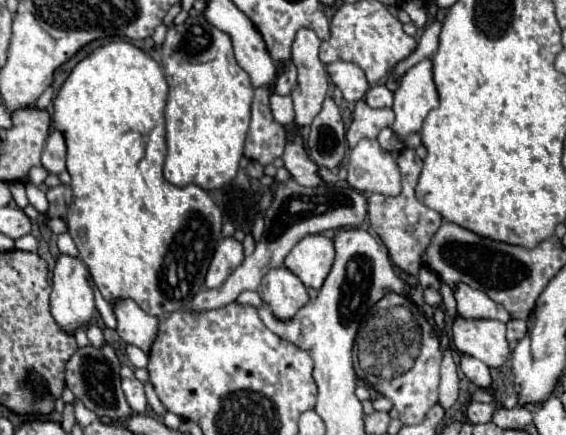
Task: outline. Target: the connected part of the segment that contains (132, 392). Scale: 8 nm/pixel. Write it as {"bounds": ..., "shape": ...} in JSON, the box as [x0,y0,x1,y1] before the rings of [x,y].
{"bounds":[120,364,146,414],"shape":[[[124,364],[122,370],[120,370],[120,380],[122,380],[122,390],[124,390],[124,396],[130,404],[130,408],[138,414],[144,414],[146,412],[146,394],[144,394],[144,384],[134,376],[134,370]]]}

